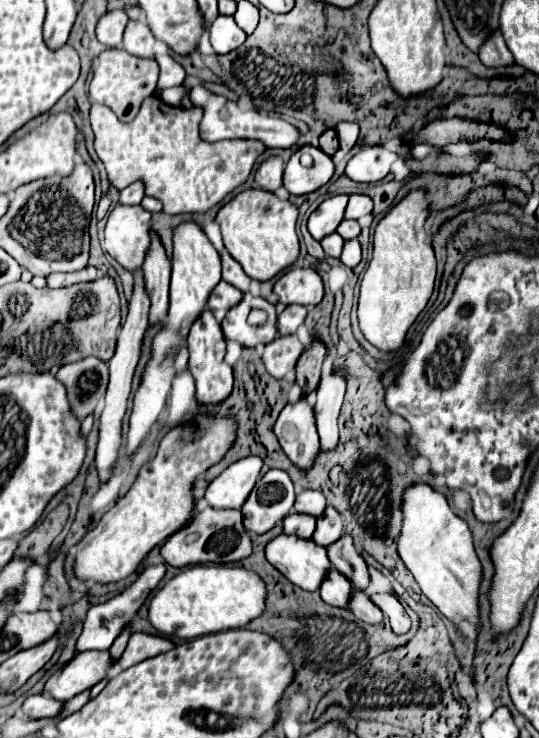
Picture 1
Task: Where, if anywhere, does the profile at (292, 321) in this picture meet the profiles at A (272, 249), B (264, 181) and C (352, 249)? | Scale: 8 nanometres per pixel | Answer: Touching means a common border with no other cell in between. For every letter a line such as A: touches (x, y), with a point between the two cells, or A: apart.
A: apart
B: apart
C: apart

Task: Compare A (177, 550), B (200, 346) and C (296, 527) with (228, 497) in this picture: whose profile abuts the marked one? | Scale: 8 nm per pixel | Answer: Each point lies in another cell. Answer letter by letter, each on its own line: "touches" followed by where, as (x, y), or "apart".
A: touches (221, 508)
B: apart
C: apart

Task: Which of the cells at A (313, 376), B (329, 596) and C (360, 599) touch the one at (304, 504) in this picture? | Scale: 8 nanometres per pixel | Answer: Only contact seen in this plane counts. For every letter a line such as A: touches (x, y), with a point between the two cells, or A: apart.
A: apart
B: apart
C: apart

